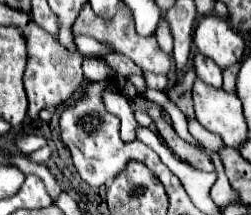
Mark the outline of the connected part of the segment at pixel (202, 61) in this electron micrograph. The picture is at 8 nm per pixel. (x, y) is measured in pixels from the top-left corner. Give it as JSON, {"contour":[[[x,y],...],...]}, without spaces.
{"contour":[[[196,54],[194,66],[196,66],[196,74],[198,74],[198,78],[202,78],[202,82],[206,82],[208,86],[214,86],[214,88],[222,88],[222,70],[210,58]]]}

